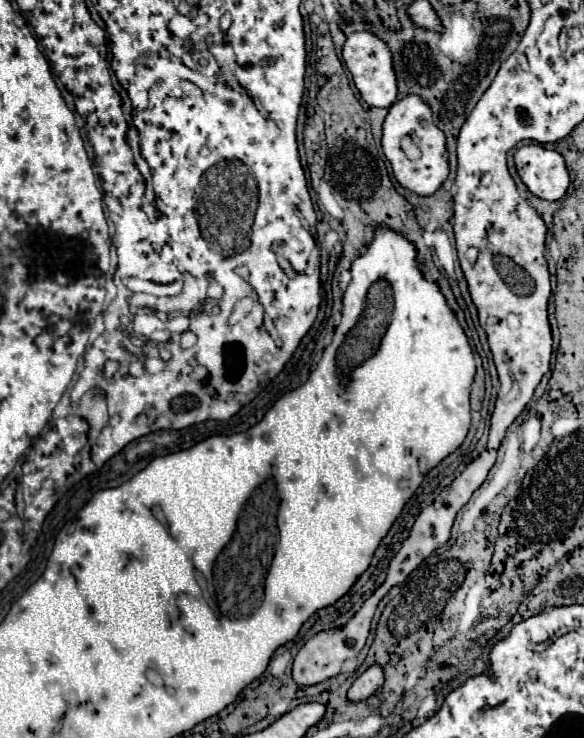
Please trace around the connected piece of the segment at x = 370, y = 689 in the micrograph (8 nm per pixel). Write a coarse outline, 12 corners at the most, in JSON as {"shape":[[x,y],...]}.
{"shape":[[372,665],[354,681],[348,699],[366,699],[378,693],[384,675]]}

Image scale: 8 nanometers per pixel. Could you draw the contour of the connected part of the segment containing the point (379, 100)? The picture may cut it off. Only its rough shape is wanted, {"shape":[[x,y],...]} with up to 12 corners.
{"shape":[[368,31],[352,33],[342,57],[362,99],[396,101],[390,47]]}

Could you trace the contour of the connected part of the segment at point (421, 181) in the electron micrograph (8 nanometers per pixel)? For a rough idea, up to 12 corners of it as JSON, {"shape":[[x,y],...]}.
{"shape":[[428,103],[390,107],[382,149],[398,183],[430,195],[448,177]]}

